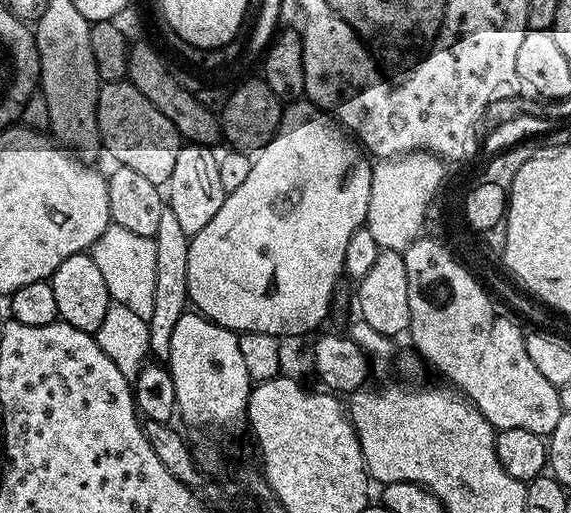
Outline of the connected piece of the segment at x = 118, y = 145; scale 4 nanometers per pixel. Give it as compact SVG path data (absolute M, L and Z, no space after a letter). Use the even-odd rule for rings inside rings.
M126 80L103 82L99 87L99 99L95 109L95 125L97 138L116 159L118 165L144 172L163 170L169 172L177 165L177 152L181 139L177 128L145 96L136 86Z

